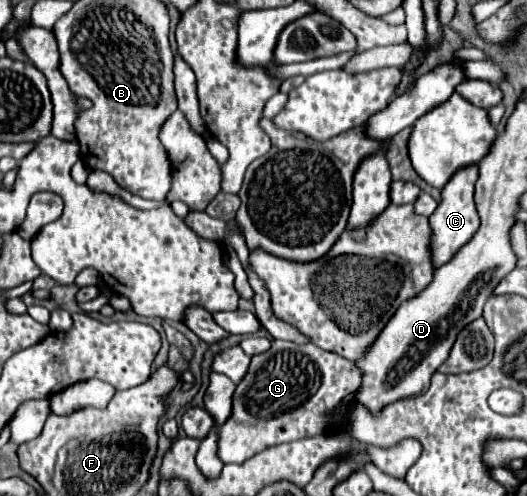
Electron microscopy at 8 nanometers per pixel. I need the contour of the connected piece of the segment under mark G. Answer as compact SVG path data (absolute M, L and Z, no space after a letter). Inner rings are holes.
M274 340L268 352L252 358L246 380L236 386L232 414L244 414L244 422L230 418L218 428L218 458L224 464L242 464L270 446L328 432L332 420L326 412L344 396L354 394L358 384L360 372L352 360L314 344L298 346L294 342Z

